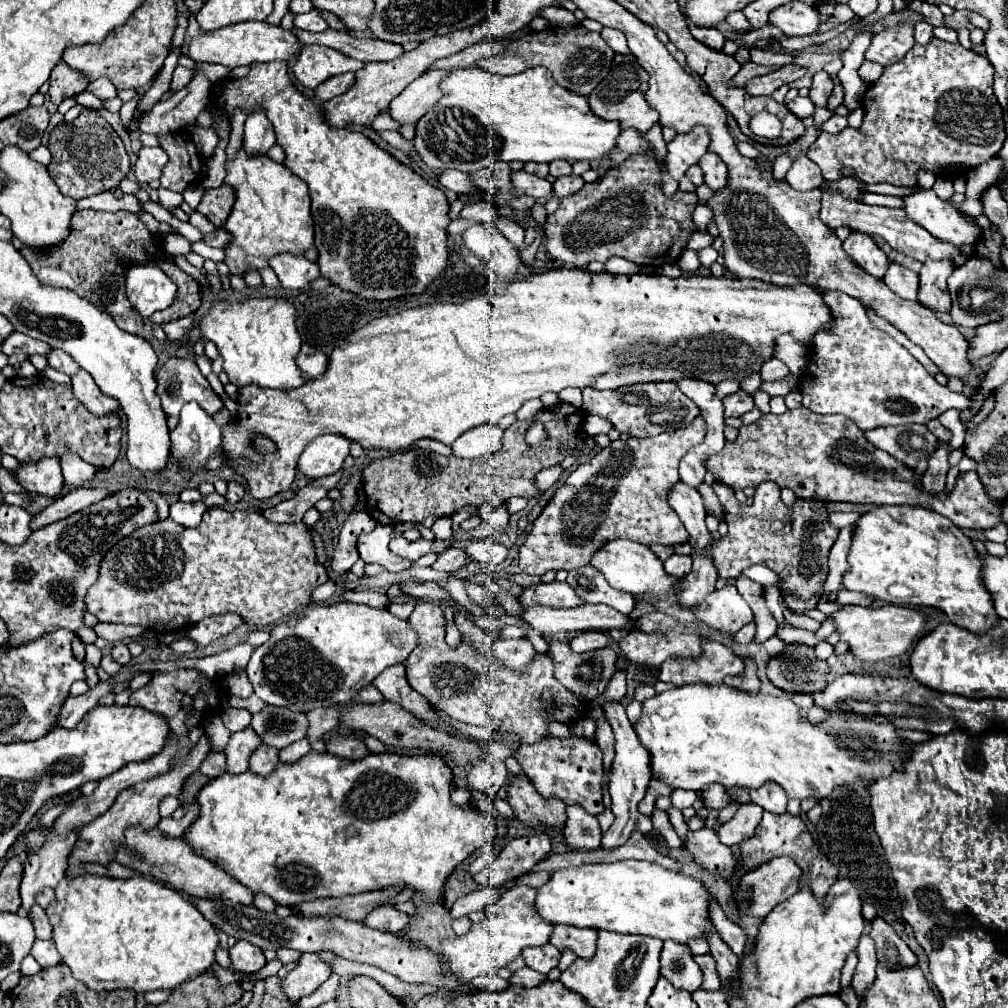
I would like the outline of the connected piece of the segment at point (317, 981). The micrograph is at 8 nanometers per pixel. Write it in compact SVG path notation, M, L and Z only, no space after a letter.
M302 954L298 966L282 980L282 990L292 1002L296 1002L302 996L312 994L330 974L332 966L318 954Z

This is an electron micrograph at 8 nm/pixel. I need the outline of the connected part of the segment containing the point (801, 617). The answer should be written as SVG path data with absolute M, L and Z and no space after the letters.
M782 602L781 604L785 619L793 626L807 630L814 630L814 632L821 627L822 623L804 614L796 614L792 612L784 605L784 602Z

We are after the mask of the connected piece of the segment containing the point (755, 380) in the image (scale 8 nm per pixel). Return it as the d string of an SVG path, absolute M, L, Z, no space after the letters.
M755 372L748 376L748 378L744 378L744 380L740 381L740 388L749 394L753 394L759 388L761 382L760 373Z

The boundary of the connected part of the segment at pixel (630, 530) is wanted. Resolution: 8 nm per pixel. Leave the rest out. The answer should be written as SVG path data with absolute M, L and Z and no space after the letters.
M702 414L692 424L654 438L614 440L592 460L580 464L534 520L532 532L520 546L520 570L542 576L548 570L574 570L588 564L590 556L608 540L628 538L638 544L678 546L690 540L686 526L668 504L670 488L680 480L678 466L686 450L706 438Z

